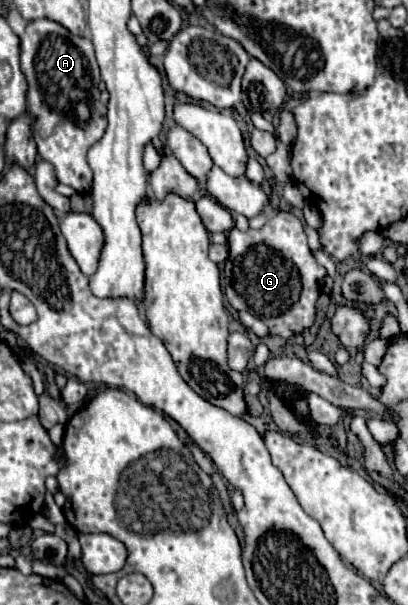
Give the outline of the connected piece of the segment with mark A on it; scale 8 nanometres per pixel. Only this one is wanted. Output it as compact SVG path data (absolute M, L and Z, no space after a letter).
M40 18L34 22L28 22L26 34L20 42L20 66L28 82L28 94L26 94L26 110L36 118L34 124L34 140L38 144L38 154L50 162L56 170L56 178L60 184L68 184L76 188L82 196L90 194L92 190L92 172L86 162L86 152L90 146L94 146L106 128L106 104L100 102L98 82L100 82L100 70L94 56L94 48L88 36L72 36L64 26Z

